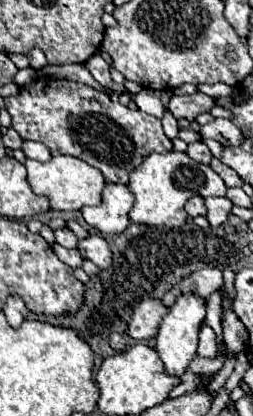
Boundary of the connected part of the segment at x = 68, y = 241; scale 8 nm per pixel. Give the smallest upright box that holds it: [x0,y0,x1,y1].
[54,228,78,248]

